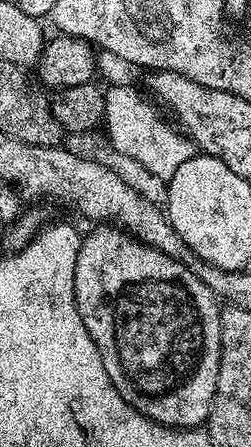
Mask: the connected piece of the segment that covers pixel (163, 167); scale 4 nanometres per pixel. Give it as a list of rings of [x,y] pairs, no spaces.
[[[120,84],[108,88],[104,96],[104,130],[107,130],[108,138],[118,153],[138,162],[162,182],[168,182],[176,169],[193,157],[196,150],[193,141],[172,124],[171,127],[160,114],[159,107],[151,99],[144,99],[134,87]]]

